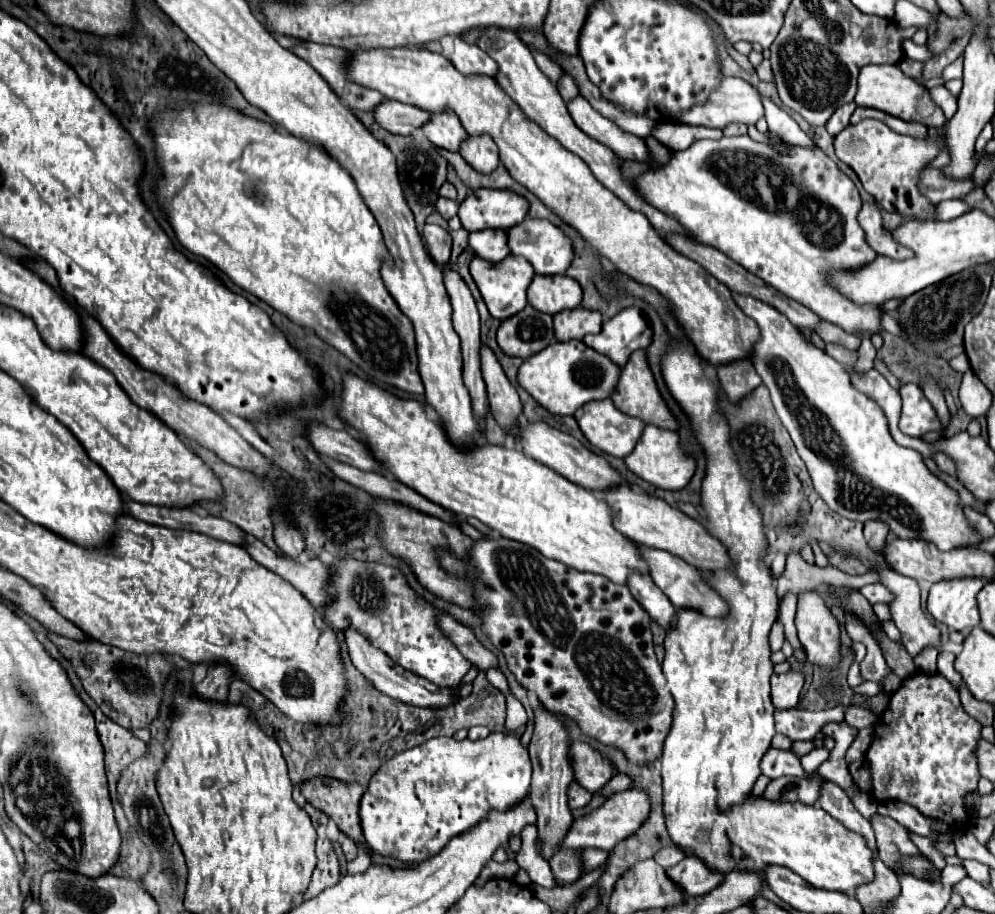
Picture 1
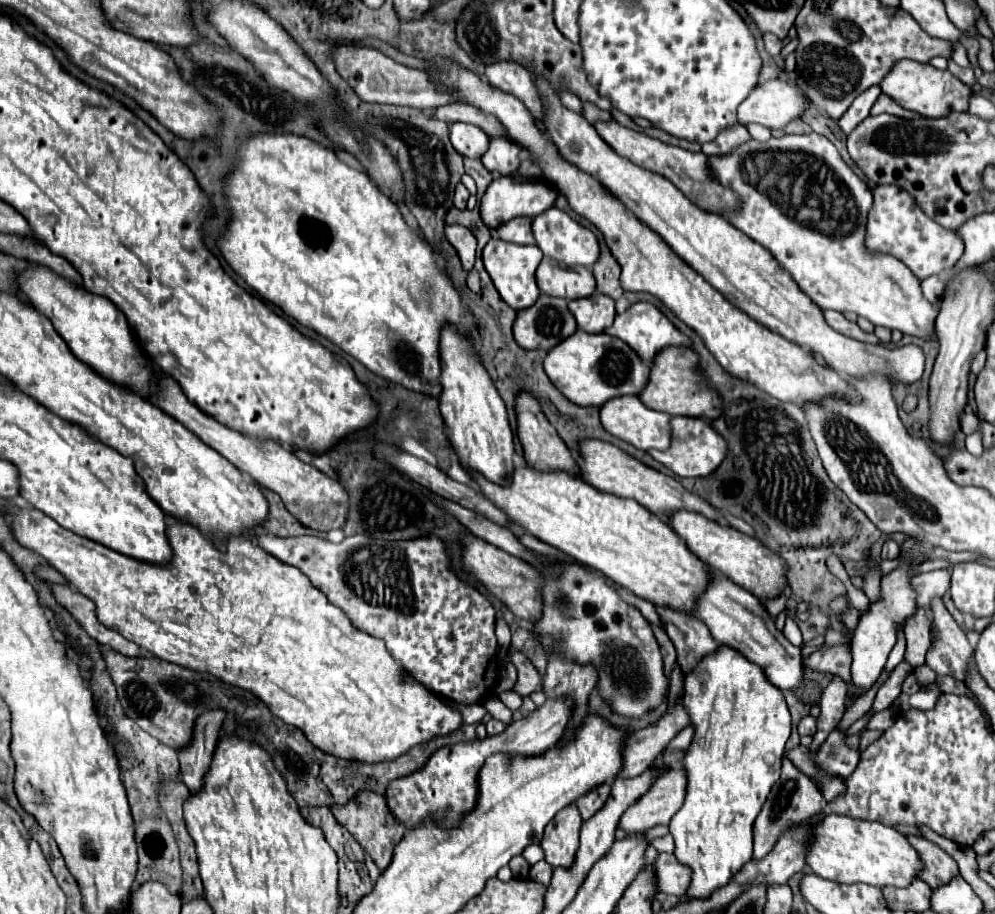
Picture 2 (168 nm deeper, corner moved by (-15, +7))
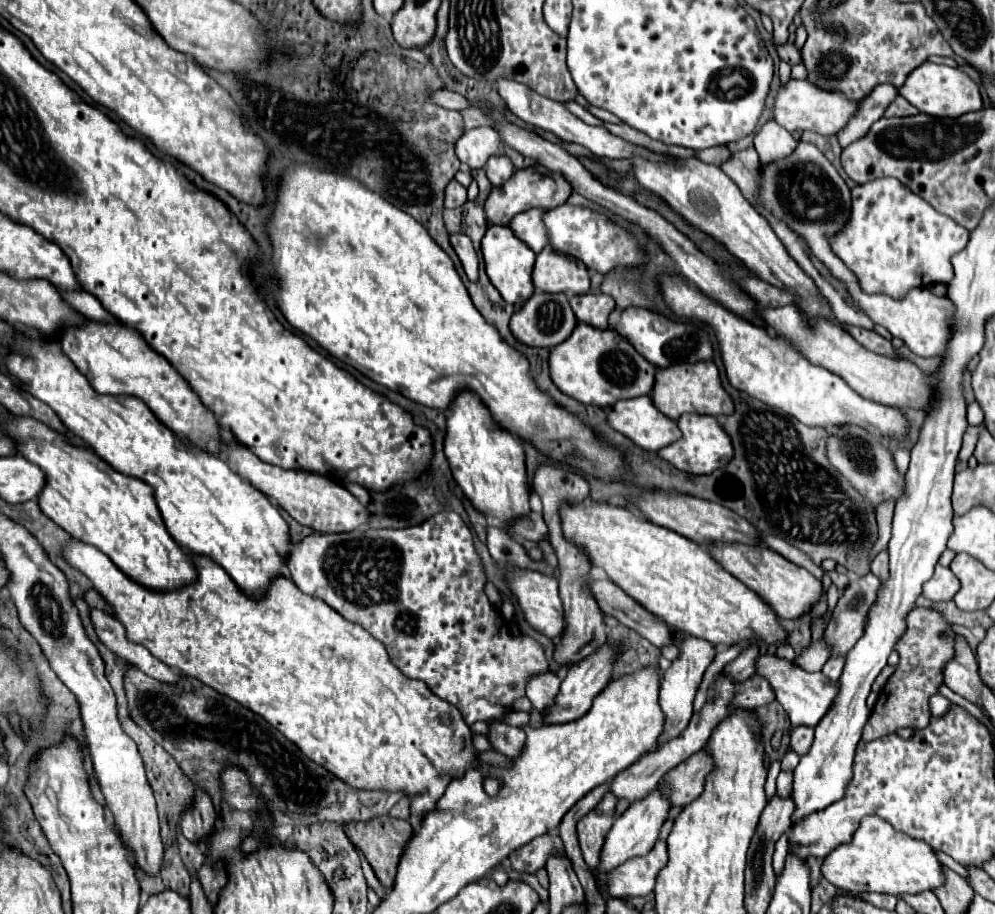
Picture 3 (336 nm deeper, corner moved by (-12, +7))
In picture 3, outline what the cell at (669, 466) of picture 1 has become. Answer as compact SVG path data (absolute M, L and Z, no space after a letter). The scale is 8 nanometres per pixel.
M682 414L678 420L678 428L682 430L682 438L672 442L670 446L664 446L658 454L672 462L678 470L690 472L690 474L712 474L718 468L724 468L732 460L732 442L724 428L718 424L712 416L700 416L700 414Z

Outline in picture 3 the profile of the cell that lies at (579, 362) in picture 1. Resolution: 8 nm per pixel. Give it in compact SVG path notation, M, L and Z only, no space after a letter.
M578 322L568 340L550 350L550 376L556 386L582 404L610 408L618 400L650 394L654 388L656 366L652 366L636 348L616 330L594 328Z

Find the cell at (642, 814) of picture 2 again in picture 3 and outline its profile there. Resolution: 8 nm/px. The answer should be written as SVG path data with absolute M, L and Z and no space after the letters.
M705 746L705 750L700 750L700 752L692 754L688 760L684 760L674 770L670 770L666 774L666 778L664 778L664 794L670 800L670 804L672 806L686 806L686 804L690 804L704 790L704 780L706 780L706 776L712 770L714 770L714 760L708 754L707 746Z

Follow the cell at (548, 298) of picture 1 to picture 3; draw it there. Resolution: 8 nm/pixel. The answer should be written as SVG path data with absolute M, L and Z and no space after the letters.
M546 246L534 264L534 286L544 292L574 292L584 294L590 290L588 268L574 258L568 258Z

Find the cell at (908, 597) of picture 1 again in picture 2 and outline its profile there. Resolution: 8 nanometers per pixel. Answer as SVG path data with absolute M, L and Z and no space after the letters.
M933 598L929 610L933 614L931 624L935 626L939 638L935 638L935 646L929 646L927 650L927 666L937 674L949 674L963 680L965 668L973 656L973 648L967 642L965 632L943 606L941 598Z

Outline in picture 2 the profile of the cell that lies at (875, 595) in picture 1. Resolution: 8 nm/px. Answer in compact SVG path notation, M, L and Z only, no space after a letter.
M935 570L927 574L917 574L911 578L911 586L917 594L917 606L929 606L933 596L943 596L949 590L949 570Z

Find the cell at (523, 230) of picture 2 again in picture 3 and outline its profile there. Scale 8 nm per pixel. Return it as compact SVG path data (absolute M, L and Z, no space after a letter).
M532 208L528 212L522 212L518 214L516 218L512 218L510 222L510 228L514 230L514 234L526 242L536 254L548 246L548 234L546 234L546 226L544 226L544 214L546 210L538 210L538 208Z

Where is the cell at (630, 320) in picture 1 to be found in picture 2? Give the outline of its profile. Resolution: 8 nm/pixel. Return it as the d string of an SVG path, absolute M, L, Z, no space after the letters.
M637 302L637 304L633 304L627 312L617 314L613 326L607 328L605 332L611 334L611 336L615 336L615 338L621 338L623 342L627 342L627 344L639 354L639 358L641 358L643 362L647 362L647 364L651 362L651 358L657 356L657 352L661 352L661 350L667 348L667 346L689 346L689 344L691 344L689 338L683 336L683 334L671 324L671 320L669 320L657 306L653 306L651 302Z

